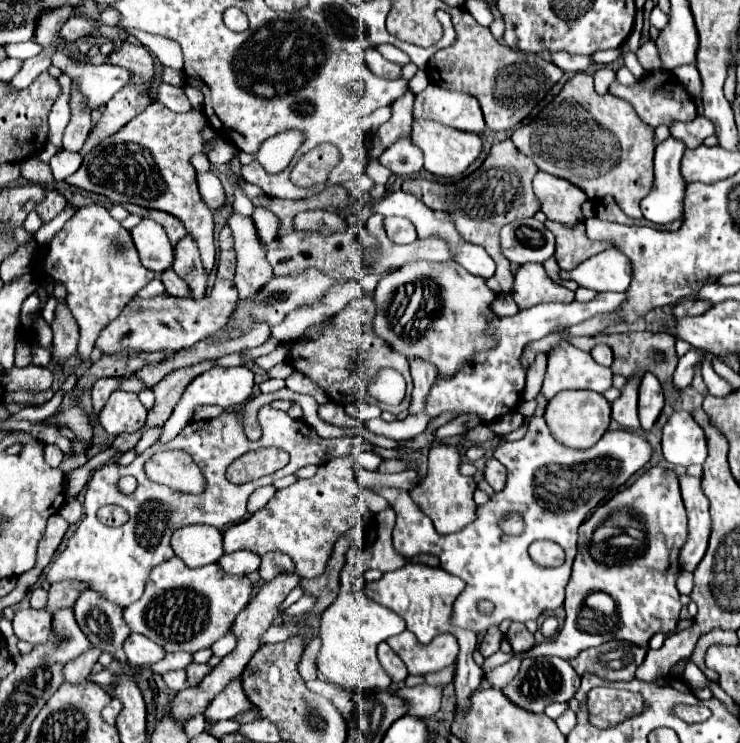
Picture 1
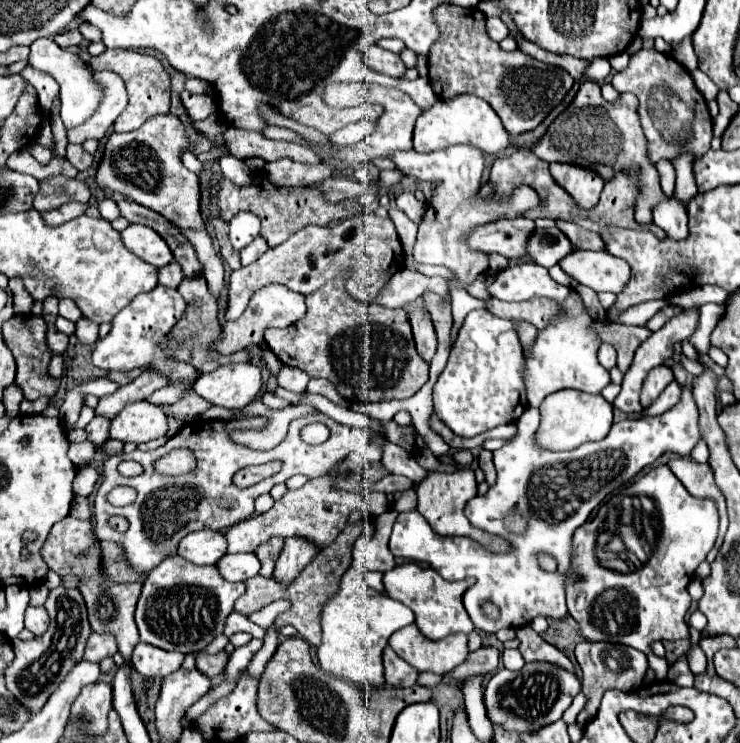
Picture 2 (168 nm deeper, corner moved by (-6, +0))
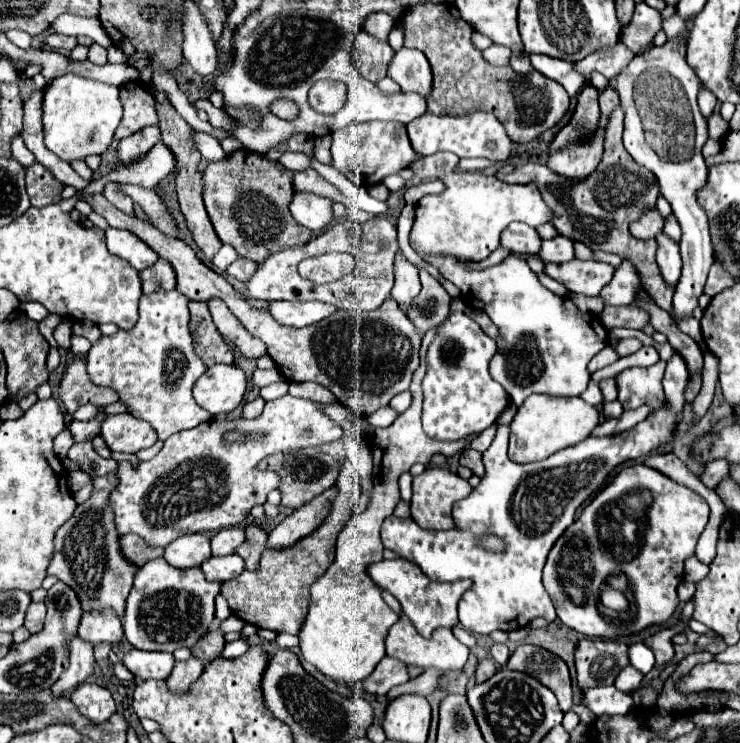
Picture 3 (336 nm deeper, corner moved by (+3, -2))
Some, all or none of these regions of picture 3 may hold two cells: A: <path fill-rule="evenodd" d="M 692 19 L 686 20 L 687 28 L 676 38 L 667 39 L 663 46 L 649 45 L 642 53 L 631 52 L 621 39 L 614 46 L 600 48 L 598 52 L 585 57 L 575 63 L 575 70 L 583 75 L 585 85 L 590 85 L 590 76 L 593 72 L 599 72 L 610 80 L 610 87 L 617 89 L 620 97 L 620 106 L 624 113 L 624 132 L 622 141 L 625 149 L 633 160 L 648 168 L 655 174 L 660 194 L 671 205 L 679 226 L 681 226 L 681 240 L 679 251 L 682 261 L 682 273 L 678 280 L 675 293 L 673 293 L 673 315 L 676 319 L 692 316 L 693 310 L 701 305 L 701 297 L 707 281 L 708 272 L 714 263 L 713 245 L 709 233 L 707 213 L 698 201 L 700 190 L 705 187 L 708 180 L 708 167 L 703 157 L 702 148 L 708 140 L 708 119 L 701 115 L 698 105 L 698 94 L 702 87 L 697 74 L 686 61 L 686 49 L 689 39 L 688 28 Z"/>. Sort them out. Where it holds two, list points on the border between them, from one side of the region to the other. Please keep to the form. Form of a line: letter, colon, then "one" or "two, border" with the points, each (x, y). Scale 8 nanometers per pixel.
A: two, border (636, 55), (623, 69), (610, 81)

